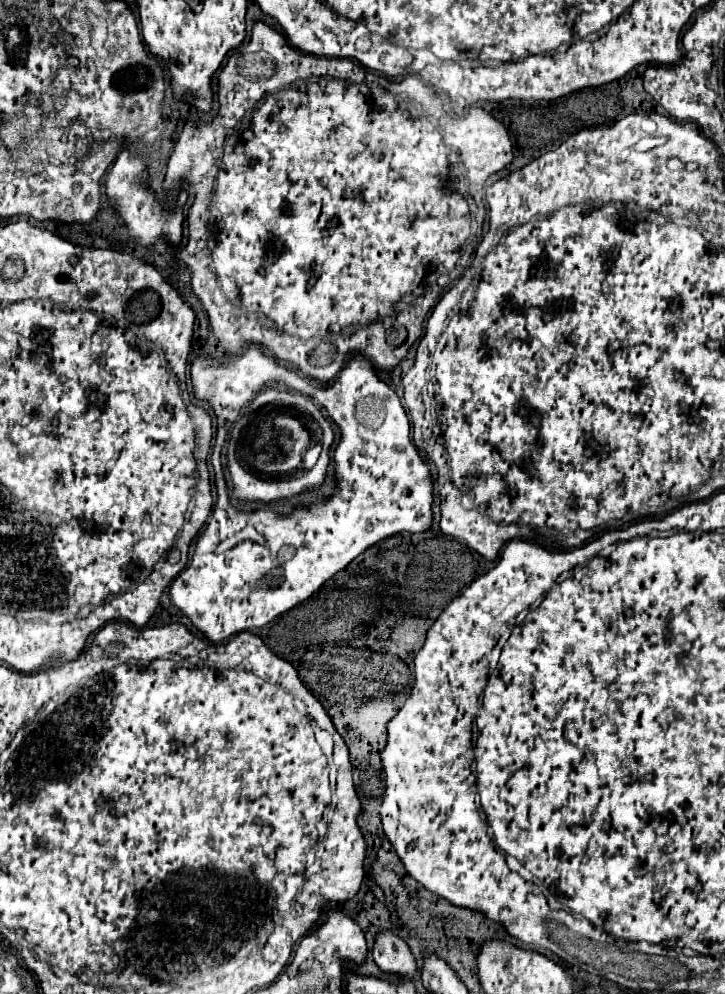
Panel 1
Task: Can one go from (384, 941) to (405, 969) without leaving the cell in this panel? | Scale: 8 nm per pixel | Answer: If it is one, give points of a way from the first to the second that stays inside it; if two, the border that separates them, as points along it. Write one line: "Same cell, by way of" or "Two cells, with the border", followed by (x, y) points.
Same cell, by way of (403, 969)

